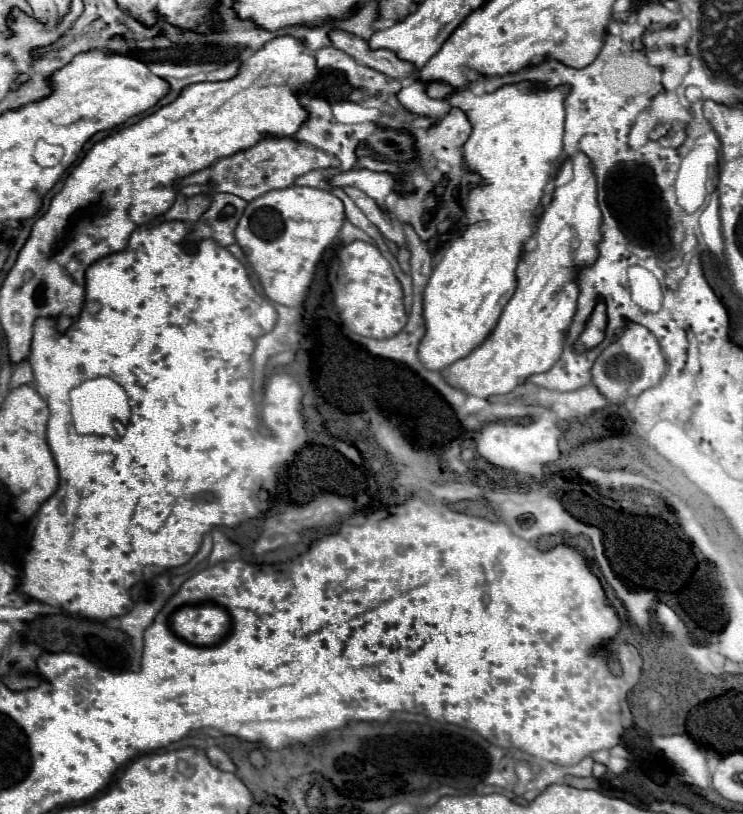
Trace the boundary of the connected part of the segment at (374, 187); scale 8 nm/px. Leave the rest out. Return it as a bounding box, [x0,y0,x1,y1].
[329,168,397,208]

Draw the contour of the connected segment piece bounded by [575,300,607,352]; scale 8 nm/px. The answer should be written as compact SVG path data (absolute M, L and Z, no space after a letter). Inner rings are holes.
M599 300L599 304L595 304L595 312L591 312L591 320L587 320L587 328L583 328L583 336L579 336L579 344L575 344L575 348L579 348L579 352L593 350L595 346L599 346L603 342L605 328L607 328L607 308L605 308L603 300Z

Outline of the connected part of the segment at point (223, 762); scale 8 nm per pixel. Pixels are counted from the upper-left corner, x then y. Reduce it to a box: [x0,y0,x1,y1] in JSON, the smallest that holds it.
[207,746,237,772]

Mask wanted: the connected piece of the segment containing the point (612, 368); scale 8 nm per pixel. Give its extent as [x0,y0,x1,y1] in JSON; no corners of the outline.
[593,324,667,402]

